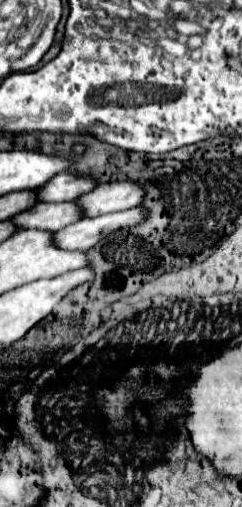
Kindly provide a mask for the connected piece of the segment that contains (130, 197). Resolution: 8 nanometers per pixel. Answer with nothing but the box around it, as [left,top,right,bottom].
[78,181,146,217]

